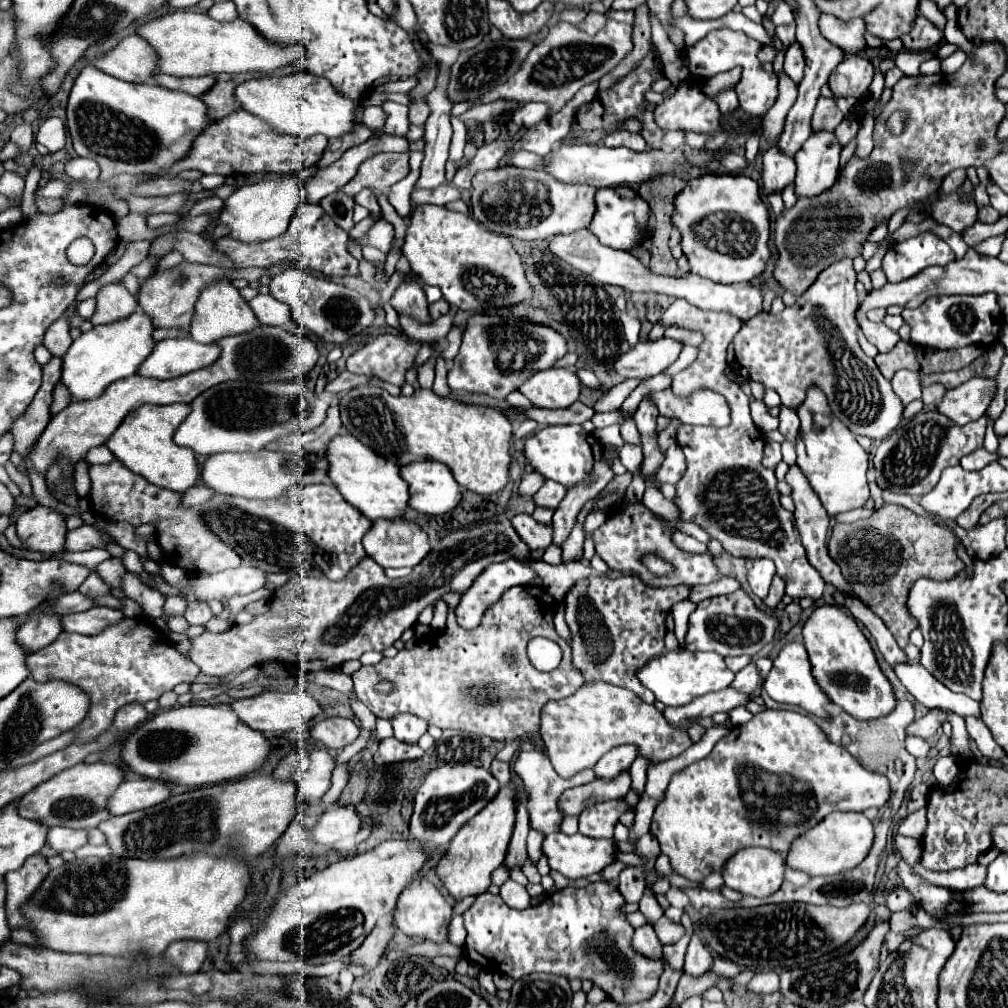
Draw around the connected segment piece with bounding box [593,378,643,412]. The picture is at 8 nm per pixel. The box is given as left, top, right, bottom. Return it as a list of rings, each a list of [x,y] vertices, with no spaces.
[[[623,380],[623,382],[619,382],[619,384],[615,384],[613,388],[609,388],[609,390],[605,390],[601,396],[599,396],[599,400],[595,402],[595,406],[593,406],[593,410],[595,412],[613,412],[613,410],[619,410],[619,406],[625,402],[625,398],[641,384],[643,380]]]

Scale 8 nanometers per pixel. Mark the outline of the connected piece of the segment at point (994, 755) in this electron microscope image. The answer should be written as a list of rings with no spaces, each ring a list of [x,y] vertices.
[[[967,718],[967,732],[973,738],[973,742],[977,744],[979,752],[987,758],[987,760],[1001,760],[1005,756],[1005,750],[993,740],[989,728],[983,724],[981,718]]]

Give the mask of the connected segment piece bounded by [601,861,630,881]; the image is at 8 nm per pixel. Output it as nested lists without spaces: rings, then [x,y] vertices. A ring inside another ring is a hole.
[[[616,861],[613,864],[609,865],[603,872],[601,872],[601,875],[604,877],[605,880],[616,880],[622,870],[629,867],[630,865],[625,864],[621,861]]]

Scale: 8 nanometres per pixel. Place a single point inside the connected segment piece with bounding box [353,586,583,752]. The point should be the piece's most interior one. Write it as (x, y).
(461, 680)

